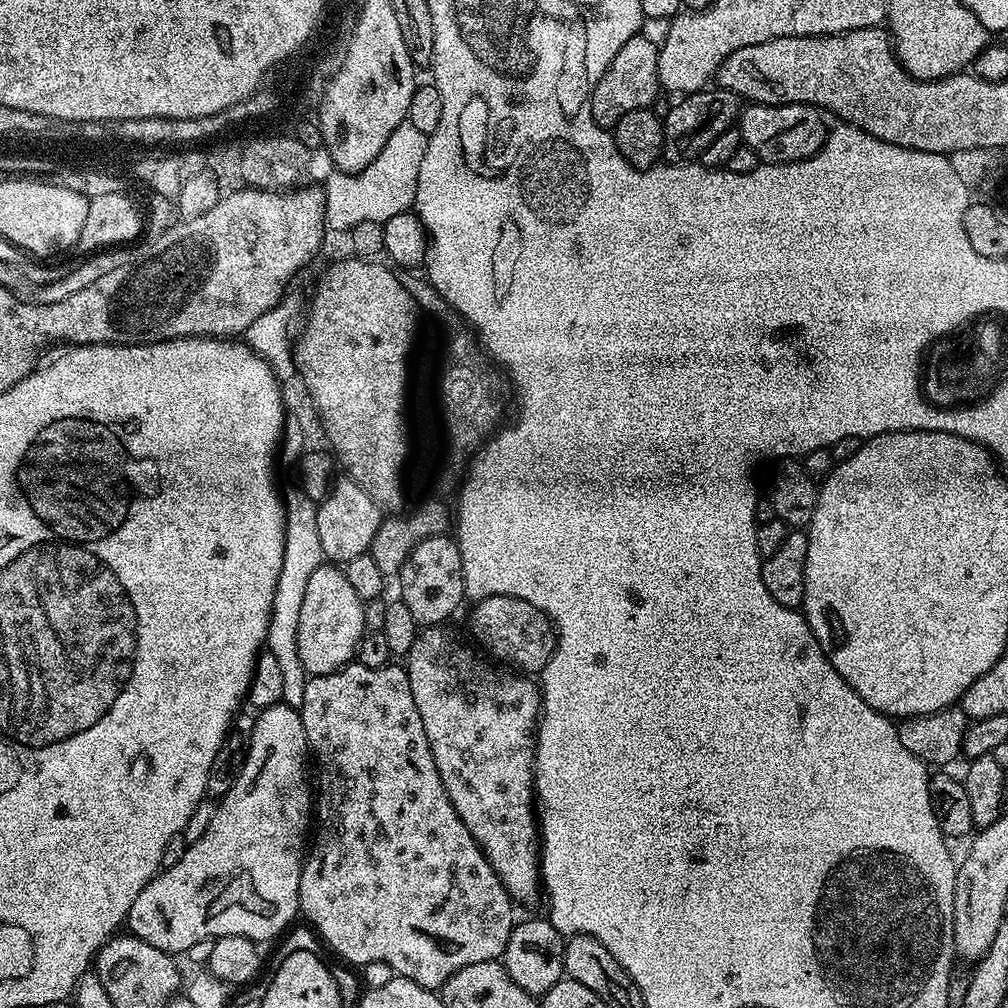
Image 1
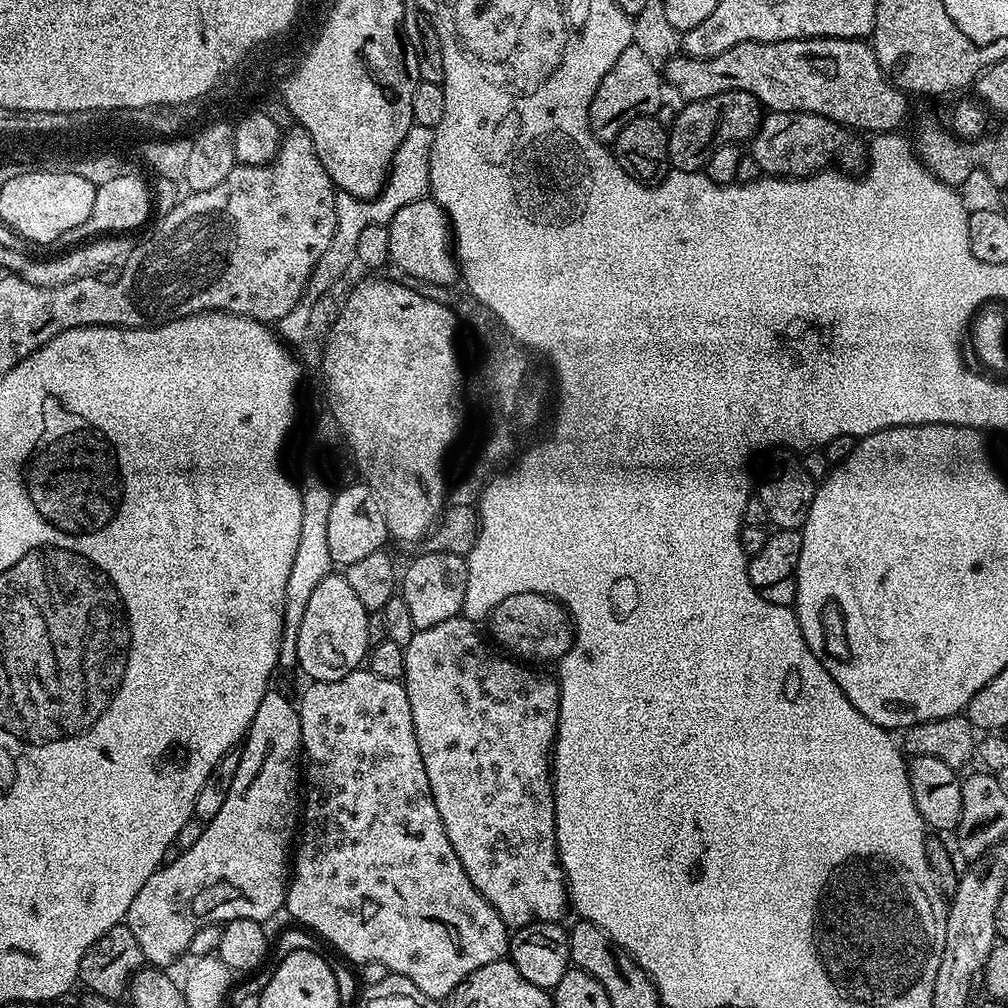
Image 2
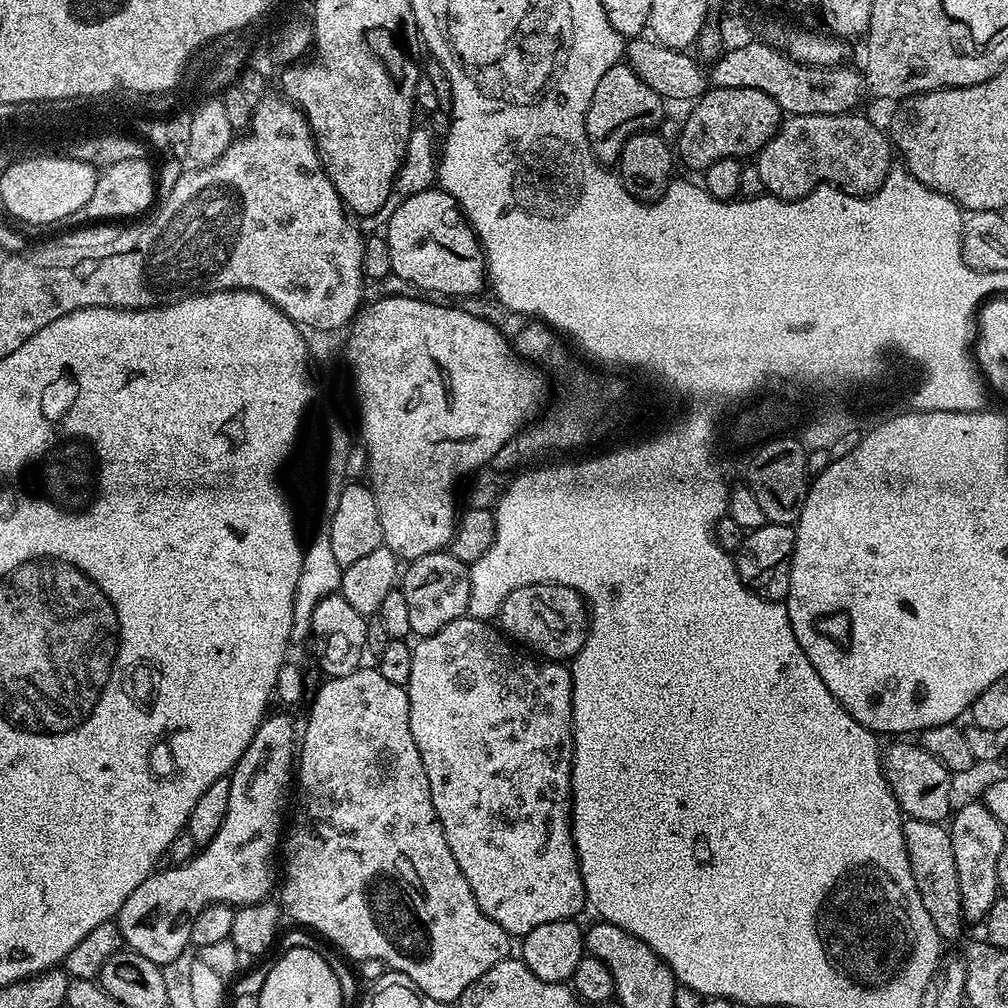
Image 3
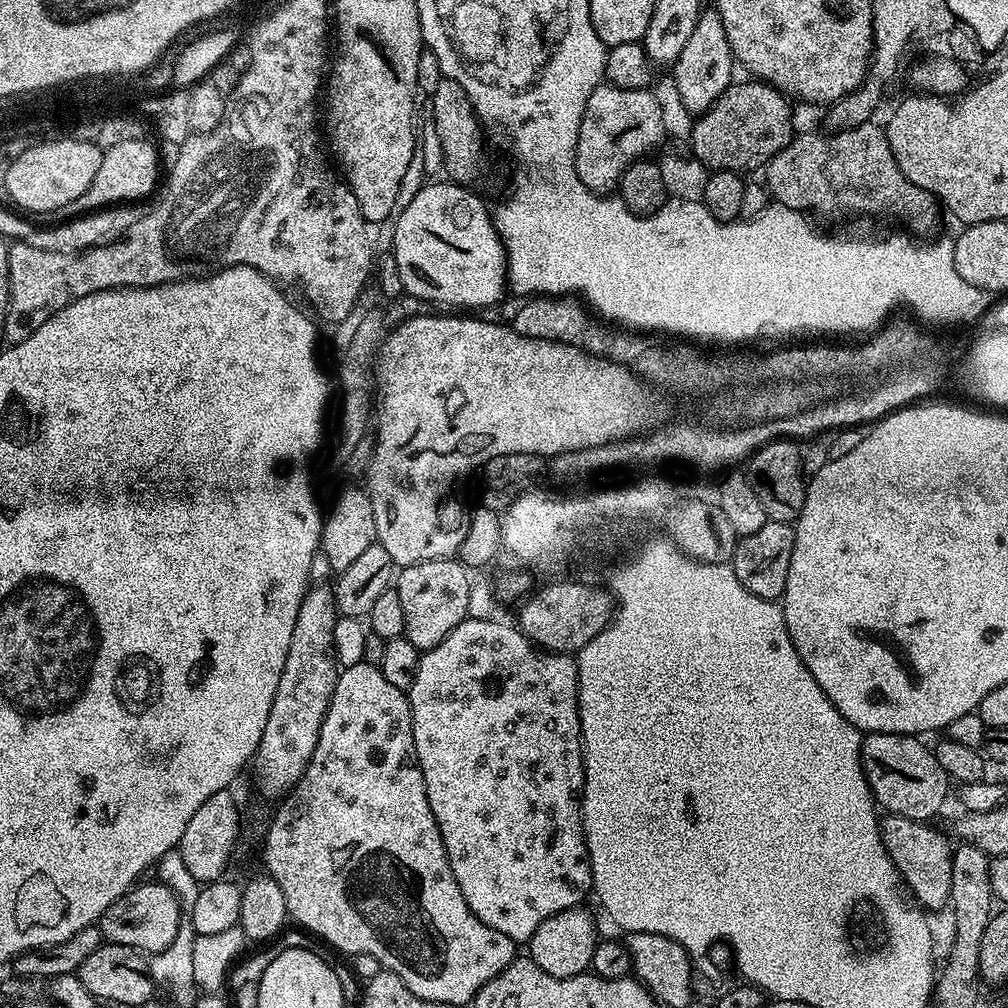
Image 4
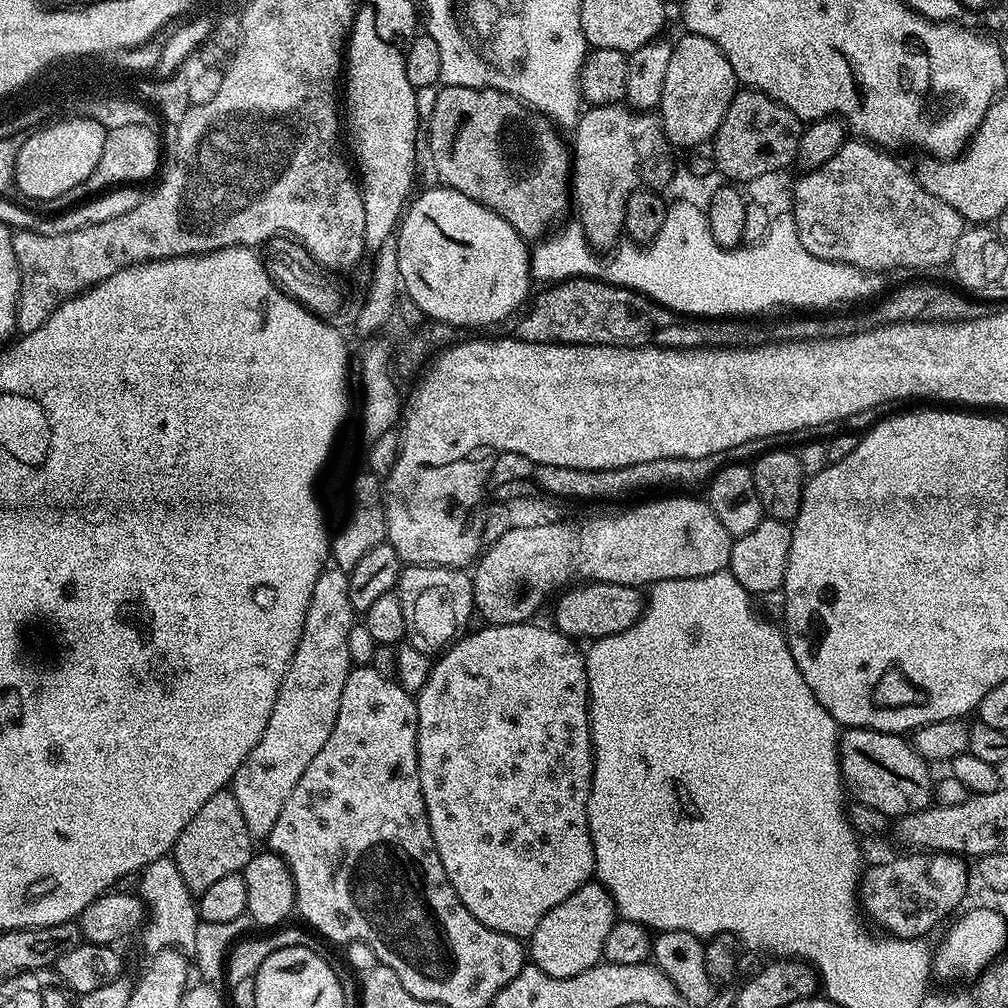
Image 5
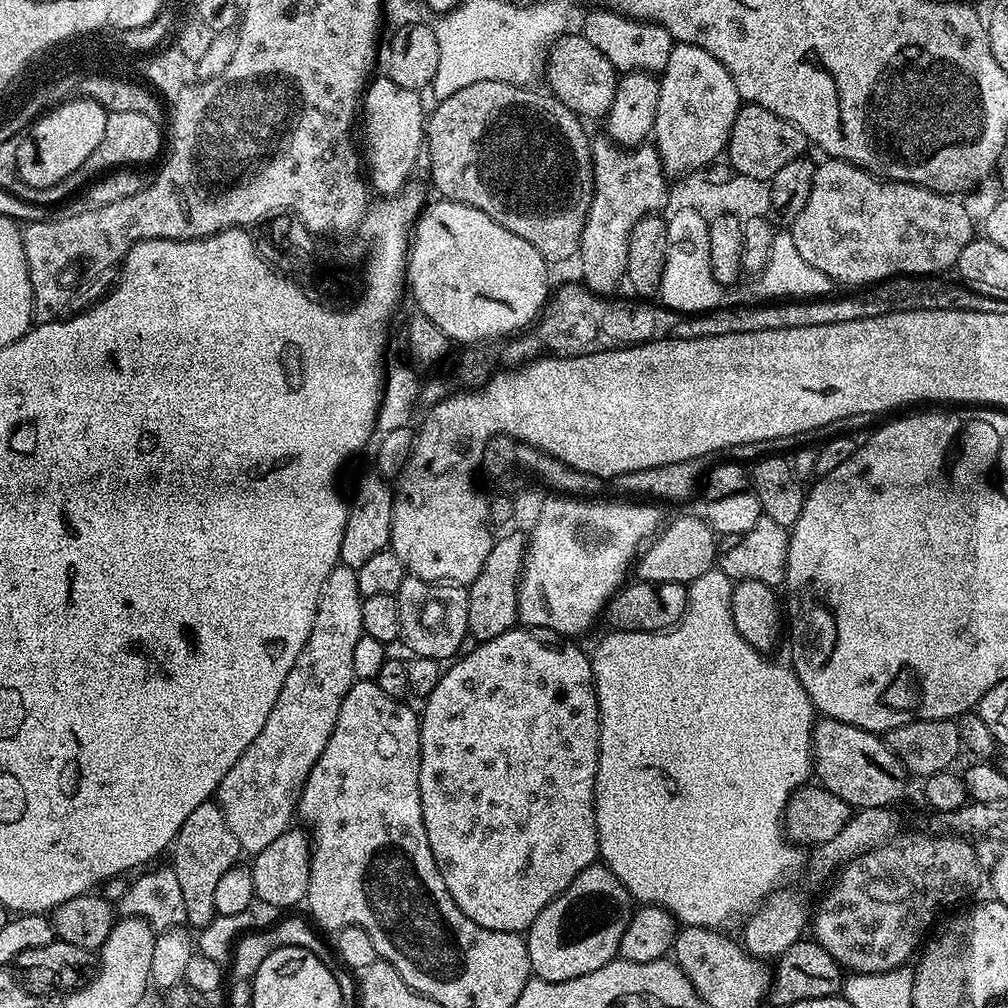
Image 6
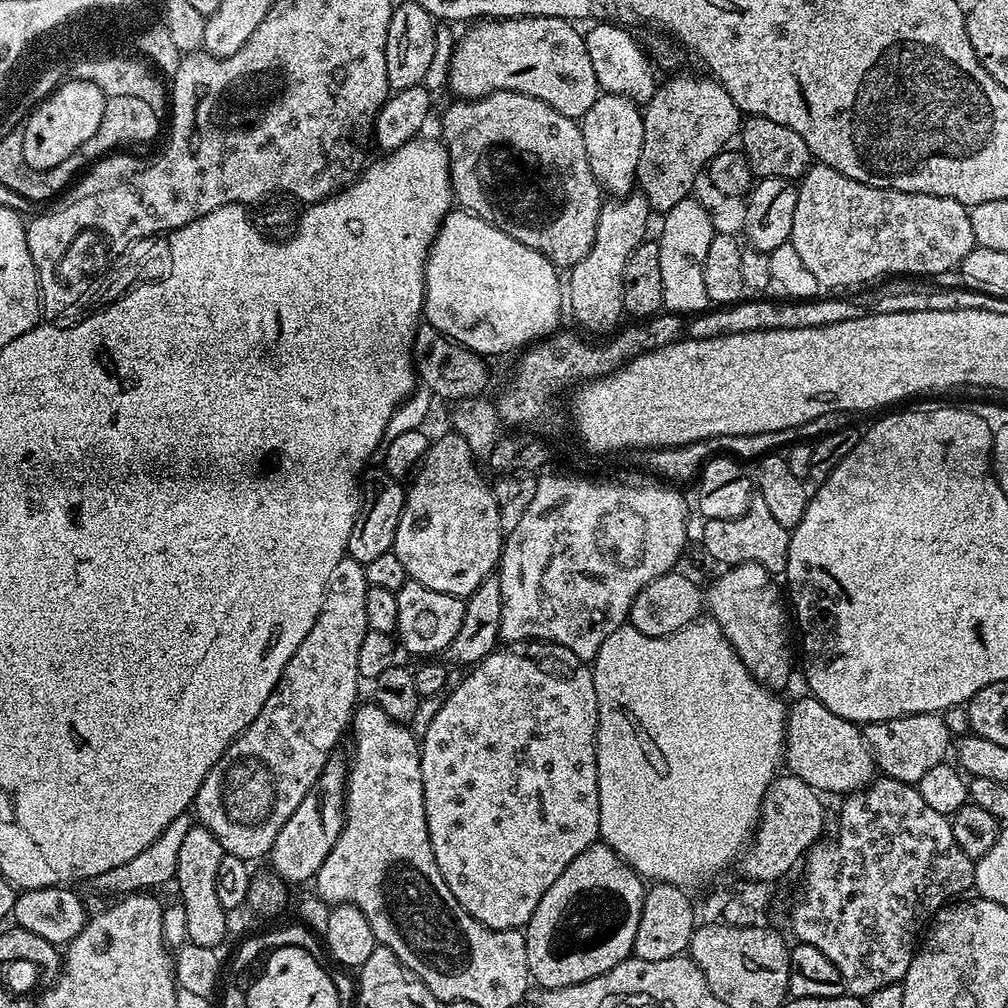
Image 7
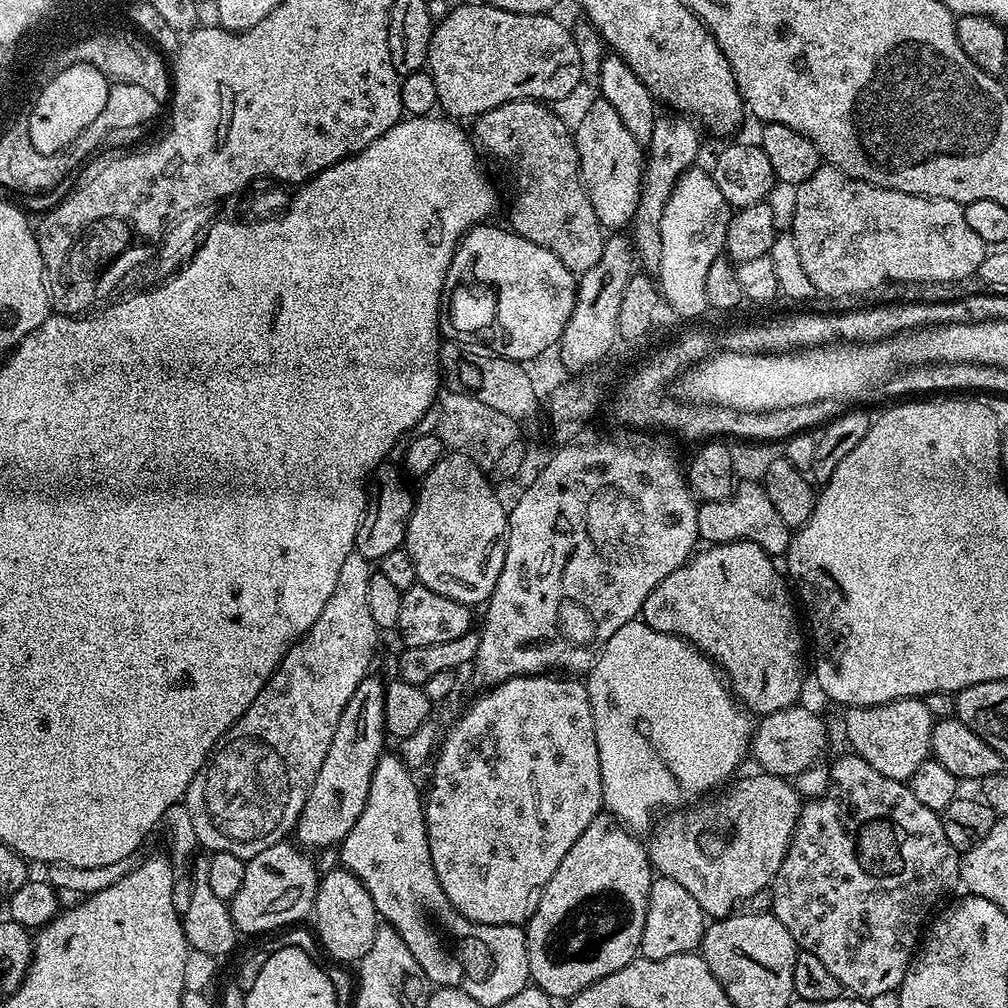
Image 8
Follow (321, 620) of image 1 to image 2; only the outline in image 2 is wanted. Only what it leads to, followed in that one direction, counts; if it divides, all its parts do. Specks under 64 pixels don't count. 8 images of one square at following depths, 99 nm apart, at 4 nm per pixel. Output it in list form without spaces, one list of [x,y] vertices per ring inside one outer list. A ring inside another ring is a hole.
[[[331,572],[321,582],[318,582],[310,594],[309,603],[302,616],[296,643],[297,667],[308,676],[309,681],[313,683],[334,682],[339,678],[344,678],[350,672],[357,671],[363,665],[370,650],[368,614],[368,609],[362,606],[362,602],[355,596],[354,590],[341,573]]]

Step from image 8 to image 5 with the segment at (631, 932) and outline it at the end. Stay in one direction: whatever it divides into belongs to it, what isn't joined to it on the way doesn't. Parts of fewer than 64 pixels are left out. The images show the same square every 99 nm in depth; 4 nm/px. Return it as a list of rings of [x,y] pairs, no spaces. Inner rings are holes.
[[[599,882],[583,884],[566,902],[558,902],[542,922],[533,930],[530,937],[530,960],[537,964],[547,976],[561,980],[582,970],[590,970],[601,963],[604,955],[606,936],[618,919],[616,904],[612,895]]]

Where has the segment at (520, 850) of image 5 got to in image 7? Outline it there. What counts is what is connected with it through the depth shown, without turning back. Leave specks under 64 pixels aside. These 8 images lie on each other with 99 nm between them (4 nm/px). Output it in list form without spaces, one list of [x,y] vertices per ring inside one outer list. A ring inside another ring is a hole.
[[[503,650],[491,652],[485,660],[471,665],[469,672],[472,673],[439,701],[440,709],[433,714],[432,721],[425,726],[424,736],[422,732],[420,761],[430,846],[434,850],[434,862],[438,870],[446,886],[450,886],[450,894],[454,894],[454,898],[458,898],[460,905],[486,927],[498,930],[507,928],[520,930],[530,922],[538,902],[542,902],[542,894],[546,894],[546,890],[550,890],[550,886],[558,882],[558,874],[562,874],[562,870],[566,870],[566,866],[570,866],[570,862],[574,862],[574,858],[578,858],[582,850],[597,843],[600,834],[598,766],[596,765],[598,694],[594,690],[591,667],[580,666],[577,672],[572,672],[569,676],[559,676],[556,672],[547,672],[542,665],[535,664],[528,656],[523,656],[520,650],[504,651],[508,652]]]

